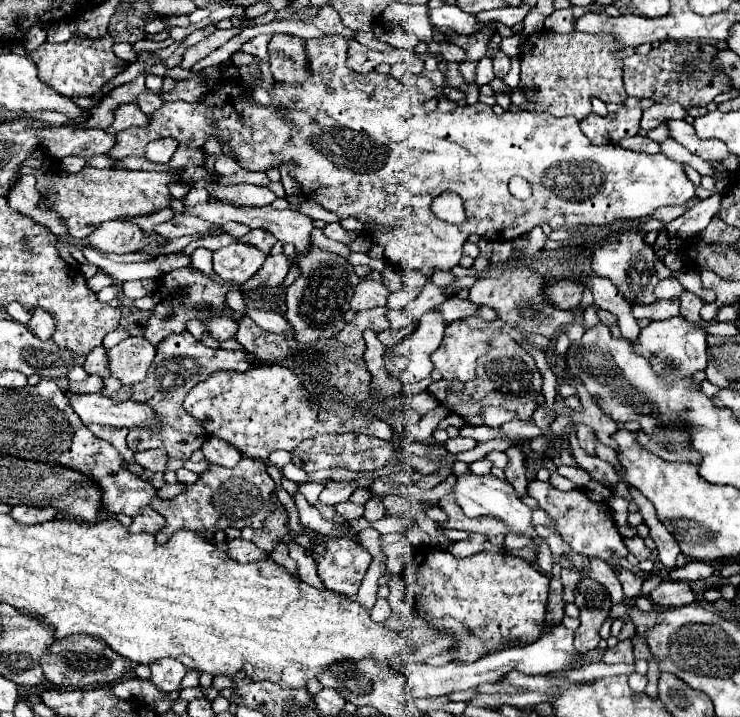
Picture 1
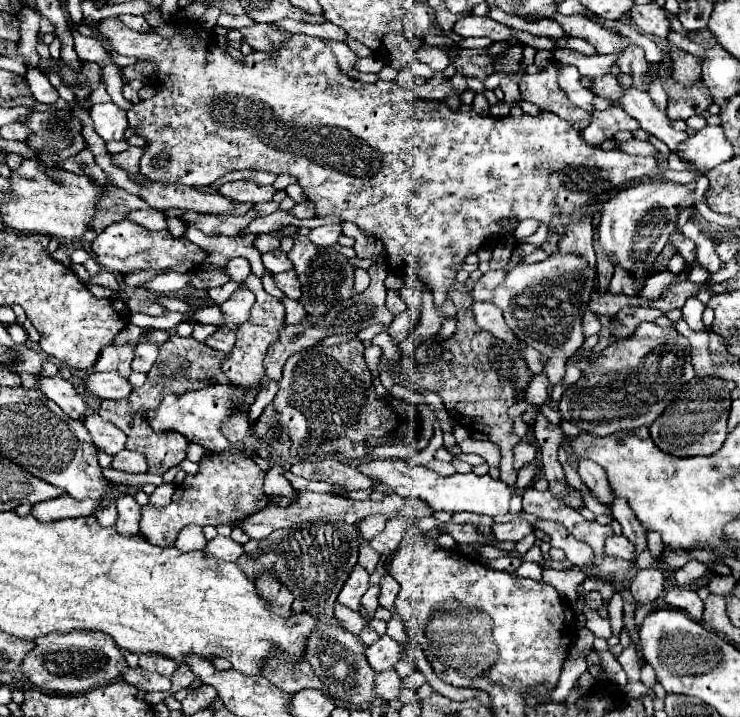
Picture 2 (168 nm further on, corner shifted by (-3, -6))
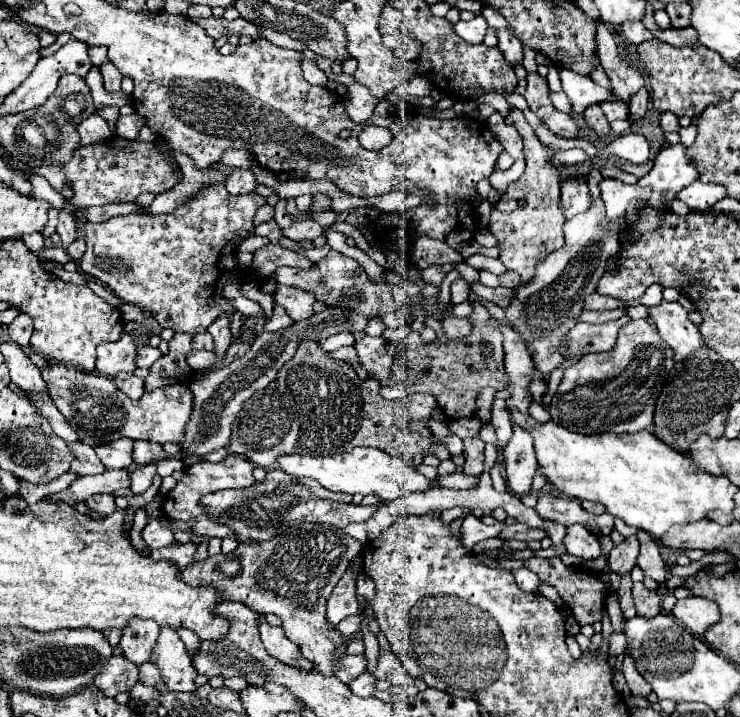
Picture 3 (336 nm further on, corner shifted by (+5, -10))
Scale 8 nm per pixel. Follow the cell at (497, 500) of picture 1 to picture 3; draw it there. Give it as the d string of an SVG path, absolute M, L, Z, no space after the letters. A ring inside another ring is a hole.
M358 446L350 452L332 454L332 456L302 456L302 454L282 454L276 458L276 464L280 470L284 470L290 476L296 478L312 478L322 488L332 492L344 492L344 494L376 494L384 502L392 502L396 498L408 496L412 492L426 492L428 480L416 472L416 468L406 466L400 458L392 458L386 452L378 448Z

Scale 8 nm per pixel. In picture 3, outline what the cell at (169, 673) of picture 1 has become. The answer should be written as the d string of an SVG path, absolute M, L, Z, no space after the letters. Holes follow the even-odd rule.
M132 618L128 626L122 630L120 646L124 650L124 656L134 662L150 662L150 650L154 648L154 642L160 634L158 622L144 620L144 618Z

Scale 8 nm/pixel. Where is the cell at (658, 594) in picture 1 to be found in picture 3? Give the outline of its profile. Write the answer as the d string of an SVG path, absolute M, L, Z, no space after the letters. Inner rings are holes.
M690 596L676 602L672 616L682 622L694 636L702 638L706 630L720 620L720 608L716 606L716 602Z

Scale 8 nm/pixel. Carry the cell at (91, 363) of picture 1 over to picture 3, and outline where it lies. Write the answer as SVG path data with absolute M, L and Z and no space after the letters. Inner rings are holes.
M128 332L118 342L104 342L98 346L96 372L114 378L118 372L134 372L136 366L136 344Z

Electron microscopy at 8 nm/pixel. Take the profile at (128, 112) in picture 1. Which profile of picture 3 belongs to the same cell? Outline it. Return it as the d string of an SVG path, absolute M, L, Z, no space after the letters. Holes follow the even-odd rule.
M90 114L86 120L82 120L76 126L76 132L80 136L80 146L112 138L112 132L110 132L106 120L102 116L98 116L98 114Z

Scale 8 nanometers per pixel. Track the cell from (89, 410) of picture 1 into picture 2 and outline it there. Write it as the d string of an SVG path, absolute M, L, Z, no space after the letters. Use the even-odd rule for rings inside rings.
M60 376L42 378L40 392L46 394L46 398L50 398L52 402L56 402L70 418L84 420L88 404L84 402L84 398L76 392L76 388L68 380L64 380Z

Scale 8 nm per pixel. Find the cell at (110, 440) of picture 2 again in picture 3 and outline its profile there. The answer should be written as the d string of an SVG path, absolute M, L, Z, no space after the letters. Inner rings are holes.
M122 438L106 446L96 446L96 454L106 466L106 470L132 468L132 452L134 452L134 440L130 438Z

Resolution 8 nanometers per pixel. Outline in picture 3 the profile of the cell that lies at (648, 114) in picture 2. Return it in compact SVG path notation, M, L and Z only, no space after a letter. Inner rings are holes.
M560 70L560 80L562 80L562 90L566 92L570 106L574 110L574 114L582 116L584 110L590 104L600 104L604 100L610 98L610 92L600 88L592 78L582 76L582 74L574 74L570 70Z

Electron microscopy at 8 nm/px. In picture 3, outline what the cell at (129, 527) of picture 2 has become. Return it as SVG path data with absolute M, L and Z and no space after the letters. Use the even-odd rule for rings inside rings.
M96 494L96 496L90 496L90 500L86 500L86 506L90 510L102 512L102 514L112 514L116 510L114 496L112 494Z

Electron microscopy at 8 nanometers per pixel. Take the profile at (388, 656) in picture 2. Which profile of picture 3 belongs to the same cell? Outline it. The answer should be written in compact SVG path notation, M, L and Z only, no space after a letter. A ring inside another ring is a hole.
M342 656L336 664L334 664L334 676L342 682L342 684L348 684L350 678L356 678L358 674L366 672L366 658L364 656Z

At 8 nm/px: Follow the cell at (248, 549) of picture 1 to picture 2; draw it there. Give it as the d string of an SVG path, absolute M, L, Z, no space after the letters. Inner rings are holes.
M216 536L214 540L210 540L208 546L204 548L204 552L214 554L216 558L222 558L228 562L238 562L238 558L242 558L246 554L242 544L234 542L232 538L224 538L224 536Z

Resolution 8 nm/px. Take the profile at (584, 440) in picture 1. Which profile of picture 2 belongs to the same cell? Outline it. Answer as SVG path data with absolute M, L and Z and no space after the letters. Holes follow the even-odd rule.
M580 460L578 462L578 474L582 478L582 482L598 496L598 500L602 504L610 504L614 500L614 494L608 486L608 478L606 472L592 460Z

